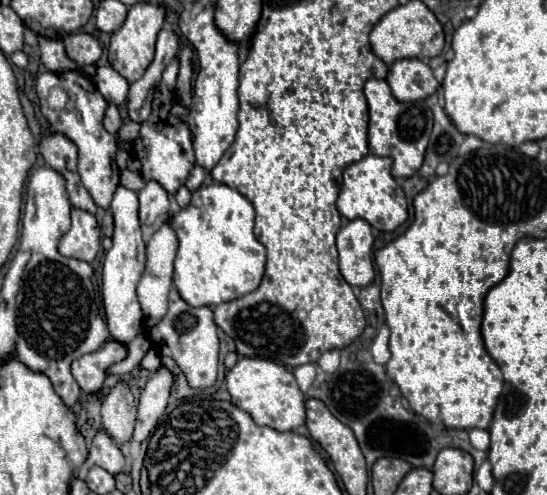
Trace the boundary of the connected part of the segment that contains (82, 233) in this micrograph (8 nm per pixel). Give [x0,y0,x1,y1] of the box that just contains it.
[58,208,100,262]

